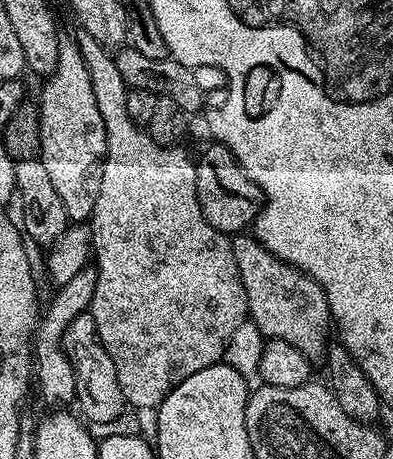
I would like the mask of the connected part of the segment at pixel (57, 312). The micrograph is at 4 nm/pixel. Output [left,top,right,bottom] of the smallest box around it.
[33,266,97,406]

